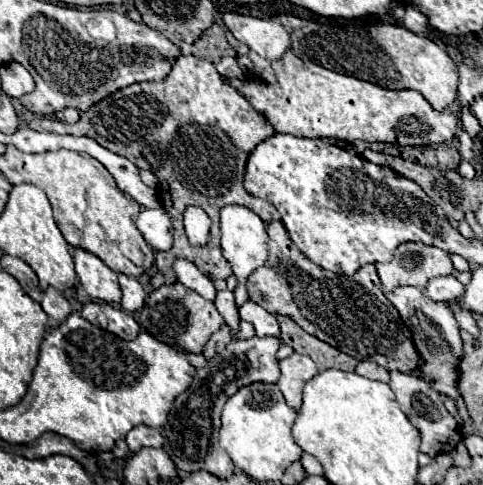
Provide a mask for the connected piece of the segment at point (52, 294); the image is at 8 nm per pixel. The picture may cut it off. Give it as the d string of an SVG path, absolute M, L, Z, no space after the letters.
M49 287L49 289L45 291L45 297L43 297L43 301L41 301L41 307L43 307L43 311L47 313L51 327L59 327L59 325L67 319L67 315L71 313L69 301L67 301L59 291L55 291L53 287Z

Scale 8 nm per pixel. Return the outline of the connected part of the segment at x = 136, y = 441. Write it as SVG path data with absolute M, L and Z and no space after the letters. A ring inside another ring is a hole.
M139 425L139 427L133 427L129 433L127 433L127 445L129 449L135 453L139 451L141 447L163 447L163 435L159 429L153 429L153 427L147 427L147 425Z

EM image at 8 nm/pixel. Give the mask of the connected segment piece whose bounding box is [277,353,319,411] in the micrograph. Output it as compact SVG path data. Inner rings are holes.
M293 353L287 359L283 359L279 367L281 367L281 377L277 381L277 387L285 395L287 405L299 411L303 403L303 387L311 377L319 373L319 369L309 355L299 355L299 353Z

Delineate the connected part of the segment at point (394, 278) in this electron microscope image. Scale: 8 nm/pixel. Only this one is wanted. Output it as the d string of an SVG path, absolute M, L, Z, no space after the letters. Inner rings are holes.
M401 243L393 259L385 265L377 265L381 287L385 293L397 285L413 285L423 289L431 277L451 275L451 255L439 247L425 243Z

